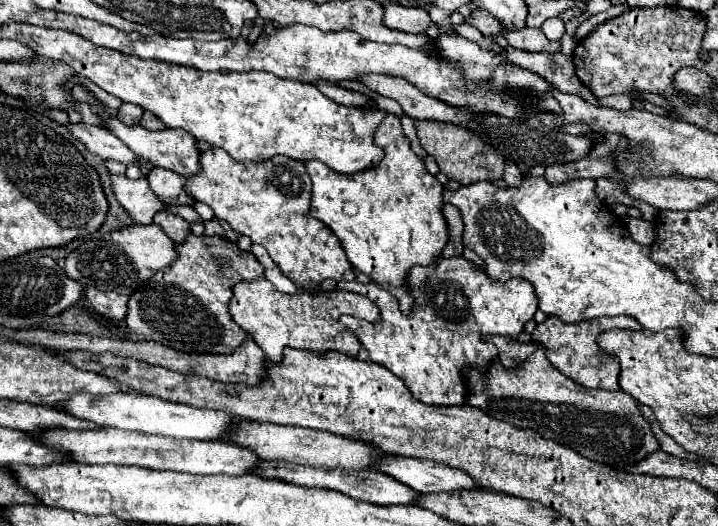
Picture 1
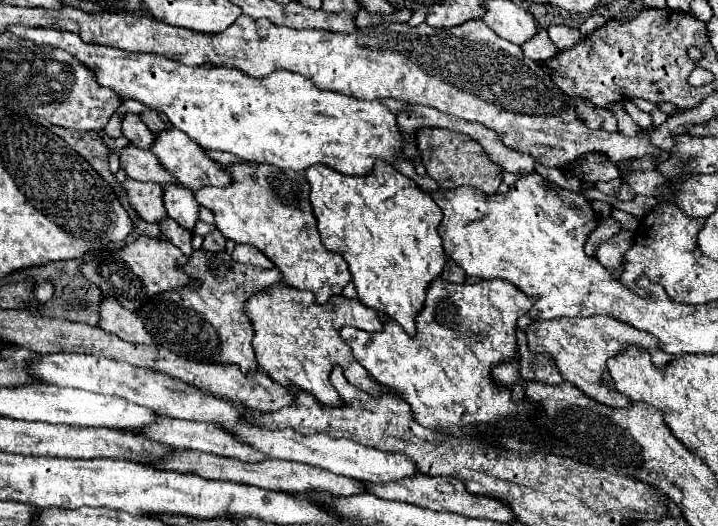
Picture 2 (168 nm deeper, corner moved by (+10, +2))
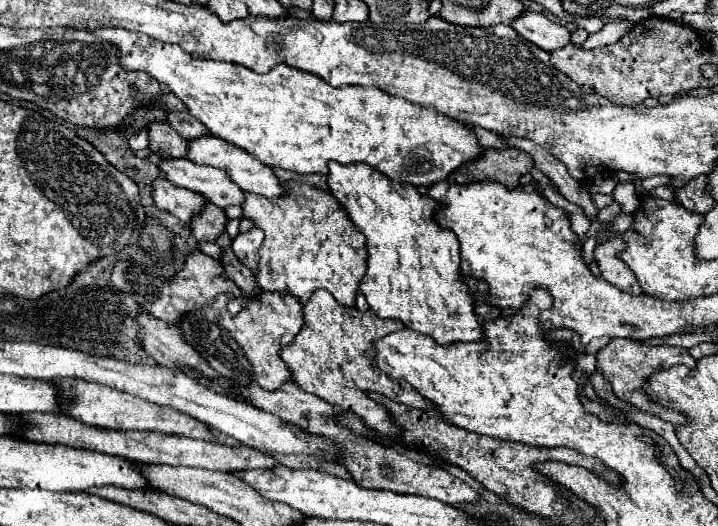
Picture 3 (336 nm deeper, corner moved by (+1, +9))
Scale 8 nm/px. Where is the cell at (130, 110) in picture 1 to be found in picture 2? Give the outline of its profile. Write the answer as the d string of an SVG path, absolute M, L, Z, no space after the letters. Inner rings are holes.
M123 114L123 120L121 120L121 132L125 138L131 140L133 146L137 148L143 148L147 150L149 144L153 142L153 132L141 122L141 118L137 114Z

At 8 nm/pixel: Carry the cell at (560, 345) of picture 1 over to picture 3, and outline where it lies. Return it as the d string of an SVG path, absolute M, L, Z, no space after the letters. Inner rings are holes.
M610 339L610 343L604 349L600 349L596 357L598 357L600 371L610 381L614 393L618 397L622 397L626 403L632 403L634 407L638 407L638 409L642 409L646 413L658 415L660 419L670 421L672 425L686 425L688 423L688 417L684 413L680 413L680 411L668 411L668 409L664 409L664 405L660 401L652 399L652 397L648 397L644 393L644 385L646 385L648 377L652 377L660 369L668 369L672 365L684 363L690 369L690 373L694 373L696 361L690 357L688 349L684 349L684 347L666 347L666 345L646 347L640 341L632 341L632 339Z

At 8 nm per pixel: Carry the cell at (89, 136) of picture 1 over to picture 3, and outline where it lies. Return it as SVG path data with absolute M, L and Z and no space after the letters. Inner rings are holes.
M162 159L160 171L174 185L182 185L210 197L210 201L220 209L244 203L244 191L222 169L196 165L186 159Z

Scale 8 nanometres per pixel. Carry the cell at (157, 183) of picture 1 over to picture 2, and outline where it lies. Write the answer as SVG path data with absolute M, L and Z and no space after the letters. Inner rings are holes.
M167 182L161 188L163 188L167 216L173 218L175 222L179 222L183 228L193 230L193 226L197 222L197 212L199 212L199 204L193 198L193 192L189 188L185 188L181 184L173 184L173 182Z

